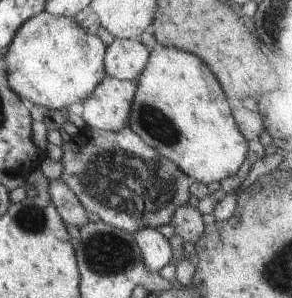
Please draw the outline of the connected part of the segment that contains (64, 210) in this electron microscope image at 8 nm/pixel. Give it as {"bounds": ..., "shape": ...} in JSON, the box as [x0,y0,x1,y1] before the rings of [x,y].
{"bounds":[48,177,89,227],"shape":[[[61,177],[48,183],[48,189],[51,200],[65,225],[84,227],[86,221],[89,221],[88,217],[86,217],[80,200],[74,195],[74,191],[62,181]]]}

